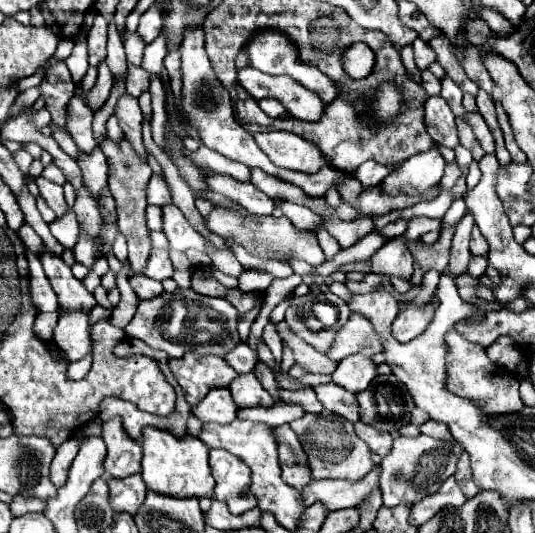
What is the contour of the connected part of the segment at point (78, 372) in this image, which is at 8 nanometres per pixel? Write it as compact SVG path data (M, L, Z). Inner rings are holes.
M91 355L83 357L81 361L75 361L75 363L71 363L71 365L69 365L69 371L67 371L67 375L69 375L72 380L80 380L87 375L89 367L91 367Z

